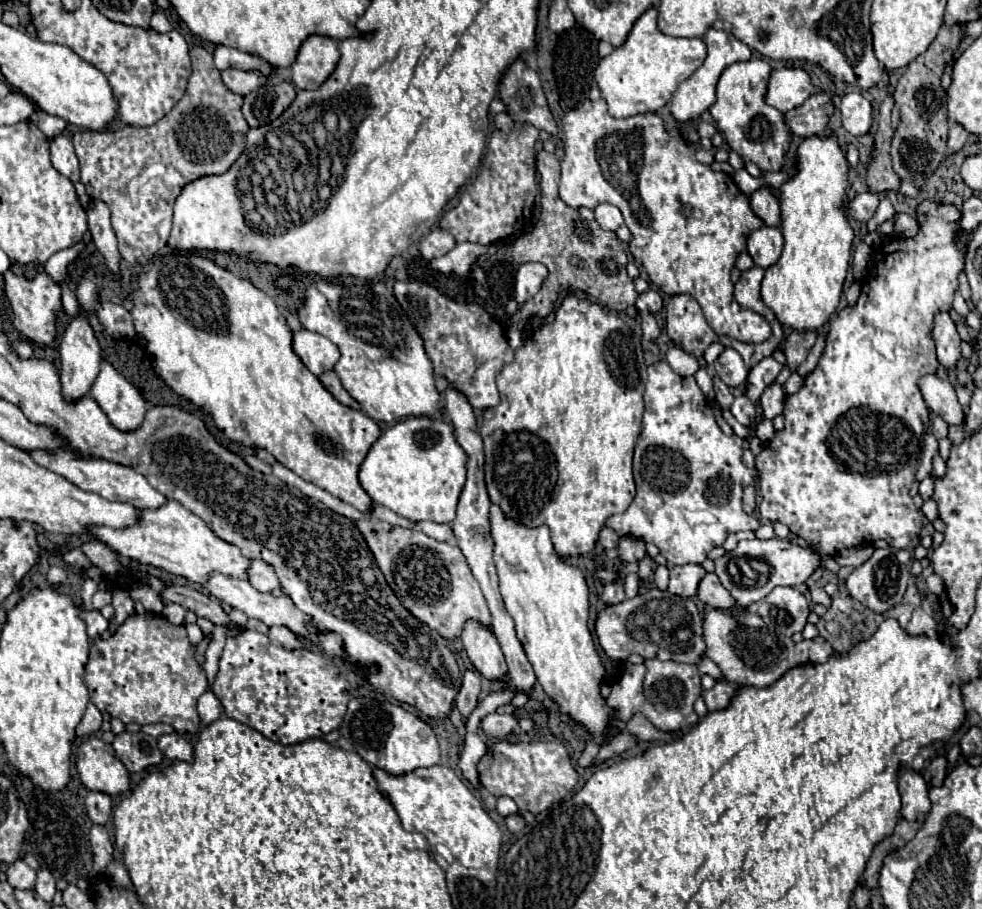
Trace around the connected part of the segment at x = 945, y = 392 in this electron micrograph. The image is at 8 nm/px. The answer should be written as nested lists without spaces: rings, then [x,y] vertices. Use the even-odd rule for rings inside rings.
[[[929,374],[921,378],[919,388],[933,414],[941,416],[951,426],[961,426],[965,422],[963,406],[959,404],[955,388],[949,382],[943,382],[937,376]]]

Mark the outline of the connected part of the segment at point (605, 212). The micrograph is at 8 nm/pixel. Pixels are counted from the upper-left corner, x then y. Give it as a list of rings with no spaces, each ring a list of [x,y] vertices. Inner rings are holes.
[[[607,202],[603,204],[597,204],[595,206],[595,220],[599,222],[599,226],[603,230],[617,230],[621,224],[623,224],[623,216],[621,216],[621,210],[617,206],[611,206]]]

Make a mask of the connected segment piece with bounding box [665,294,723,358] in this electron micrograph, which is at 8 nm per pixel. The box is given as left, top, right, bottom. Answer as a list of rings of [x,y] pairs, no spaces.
[[[687,294],[671,296],[667,306],[667,334],[685,352],[701,358],[711,342],[723,342],[705,322],[701,306]]]

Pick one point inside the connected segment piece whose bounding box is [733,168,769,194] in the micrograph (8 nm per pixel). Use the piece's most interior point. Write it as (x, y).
(746, 182)

